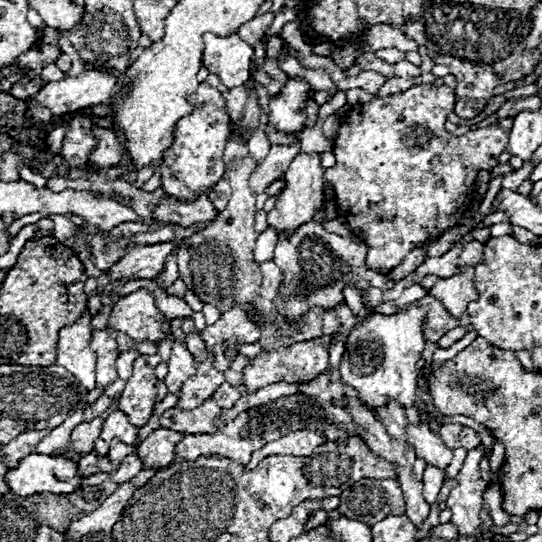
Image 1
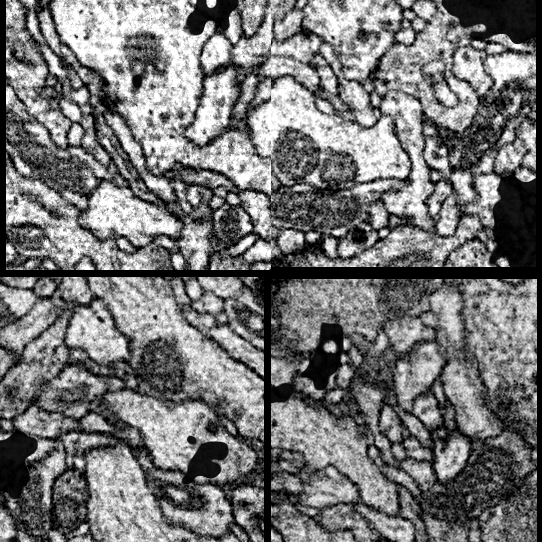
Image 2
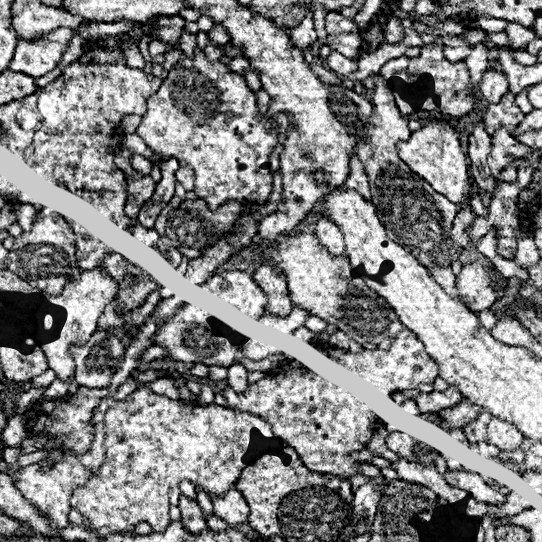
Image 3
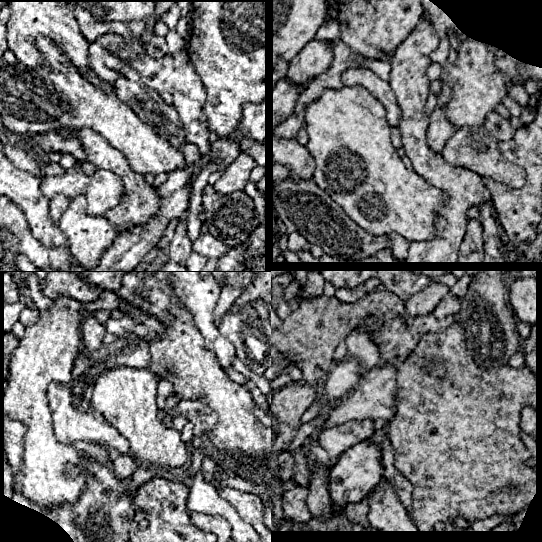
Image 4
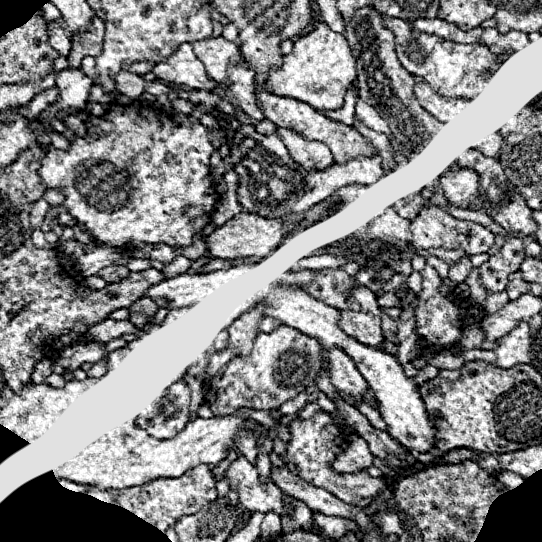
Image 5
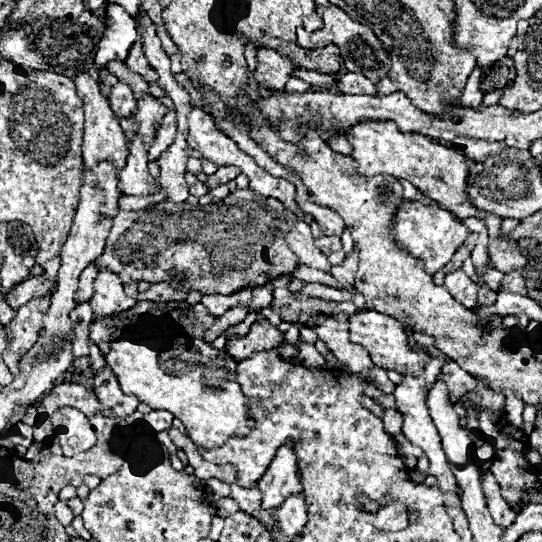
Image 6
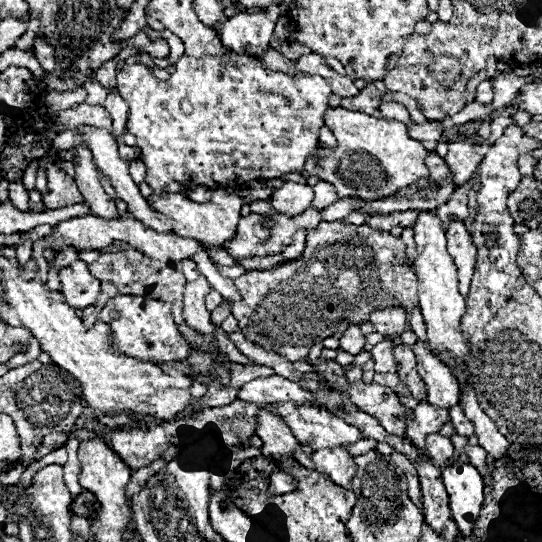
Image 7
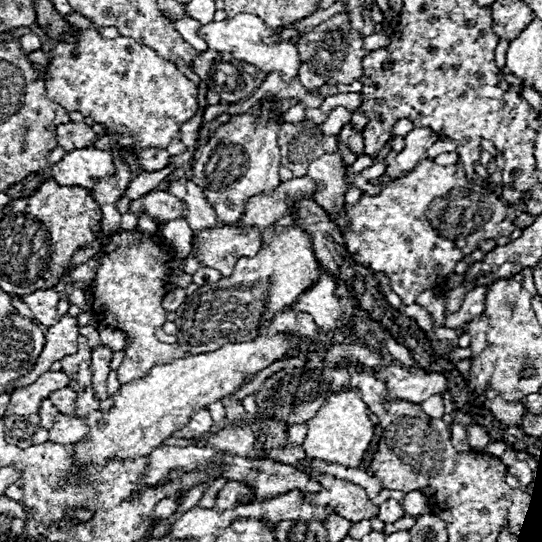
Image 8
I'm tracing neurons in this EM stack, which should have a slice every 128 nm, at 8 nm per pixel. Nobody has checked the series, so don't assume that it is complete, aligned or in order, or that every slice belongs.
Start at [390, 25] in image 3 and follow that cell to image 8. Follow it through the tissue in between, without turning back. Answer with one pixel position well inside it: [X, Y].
[477, 438]

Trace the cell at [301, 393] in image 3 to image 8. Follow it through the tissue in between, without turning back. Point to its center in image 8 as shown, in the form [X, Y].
[129, 282]

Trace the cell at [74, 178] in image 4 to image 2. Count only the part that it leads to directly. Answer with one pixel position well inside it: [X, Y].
[34, 324]

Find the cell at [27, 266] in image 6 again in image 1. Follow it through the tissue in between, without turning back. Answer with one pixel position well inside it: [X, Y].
[280, 531]

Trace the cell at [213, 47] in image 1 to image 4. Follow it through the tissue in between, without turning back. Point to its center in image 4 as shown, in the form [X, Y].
[105, 192]

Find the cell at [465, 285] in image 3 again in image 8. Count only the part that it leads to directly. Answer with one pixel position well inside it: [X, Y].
[199, 423]

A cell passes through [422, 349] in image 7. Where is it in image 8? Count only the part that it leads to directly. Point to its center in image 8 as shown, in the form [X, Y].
[66, 430]

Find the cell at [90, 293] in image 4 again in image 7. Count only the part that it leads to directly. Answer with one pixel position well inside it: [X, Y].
[43, 399]

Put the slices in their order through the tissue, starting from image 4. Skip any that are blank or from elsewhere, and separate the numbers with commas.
4, 2, 6, 7, 1, 5, 8, 3

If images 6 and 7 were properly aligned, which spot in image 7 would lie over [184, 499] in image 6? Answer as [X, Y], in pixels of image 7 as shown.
[323, 33]

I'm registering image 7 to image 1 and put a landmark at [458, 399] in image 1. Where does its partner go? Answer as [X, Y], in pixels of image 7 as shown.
[444, 95]

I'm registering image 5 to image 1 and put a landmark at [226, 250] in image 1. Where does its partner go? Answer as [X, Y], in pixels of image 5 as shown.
[319, 287]

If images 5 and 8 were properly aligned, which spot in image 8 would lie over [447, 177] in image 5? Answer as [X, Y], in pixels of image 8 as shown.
[192, 405]

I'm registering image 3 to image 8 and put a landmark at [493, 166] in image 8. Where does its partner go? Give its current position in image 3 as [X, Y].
[138, 67]

